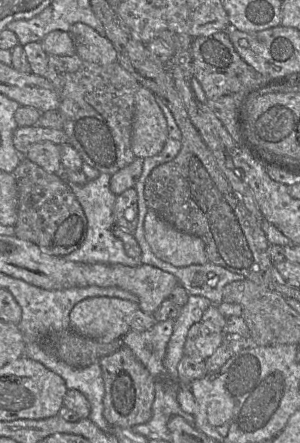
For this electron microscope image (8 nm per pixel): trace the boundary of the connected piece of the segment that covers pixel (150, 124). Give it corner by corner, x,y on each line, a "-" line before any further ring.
140,85
135,93
131,149
136,157
152,157
162,151
167,139
166,119
155,94

